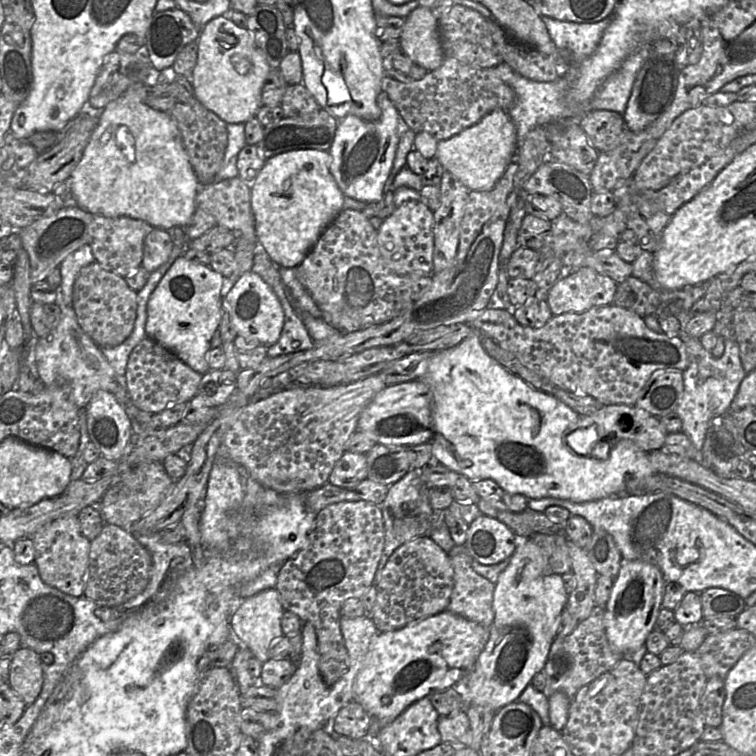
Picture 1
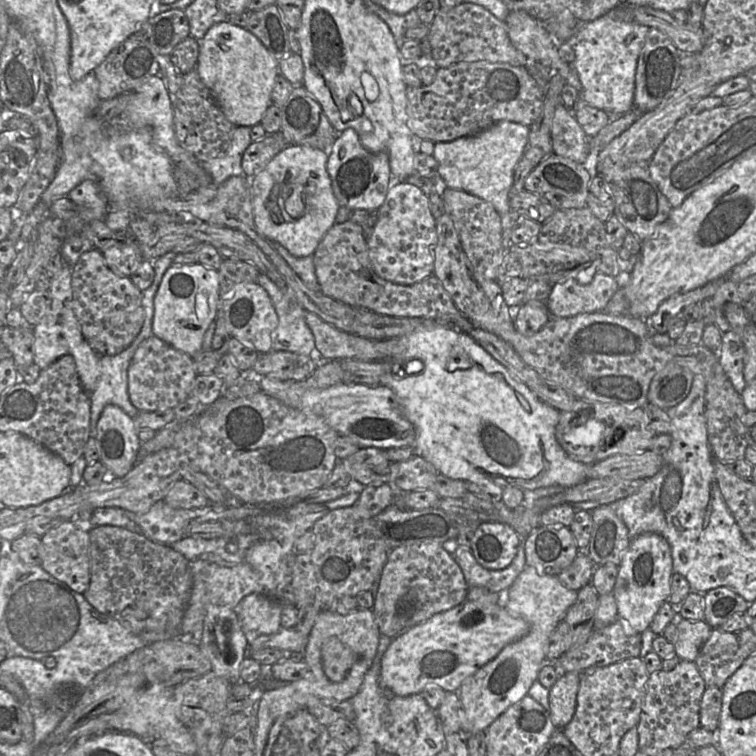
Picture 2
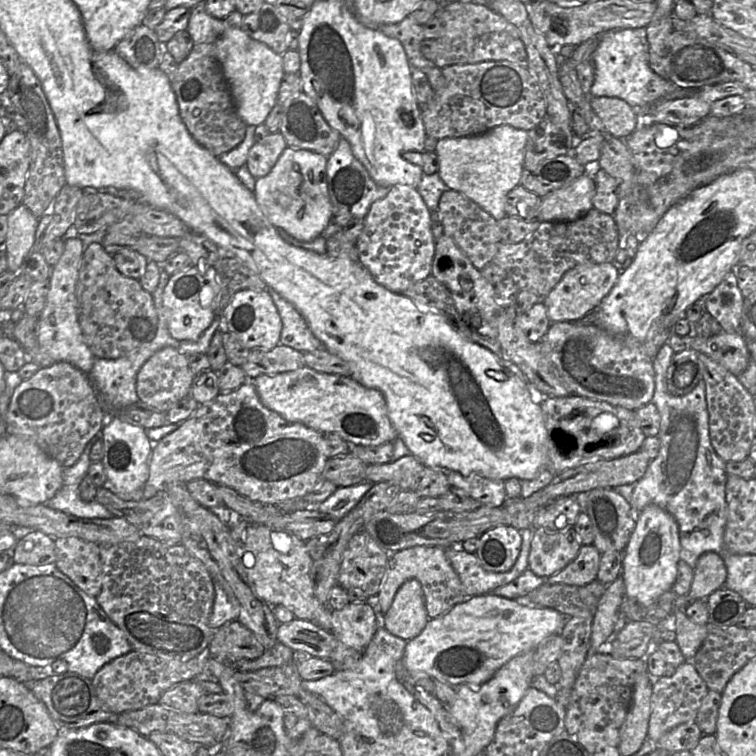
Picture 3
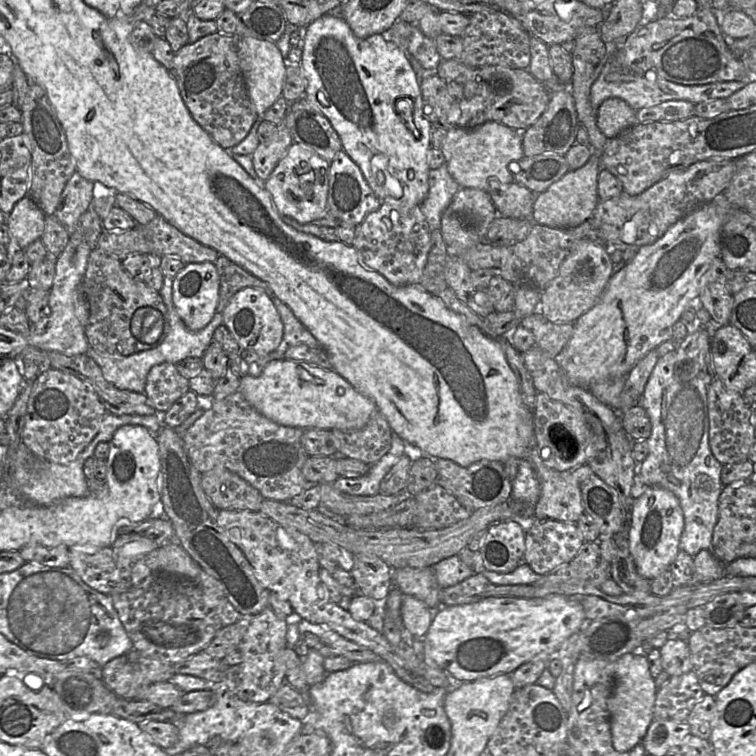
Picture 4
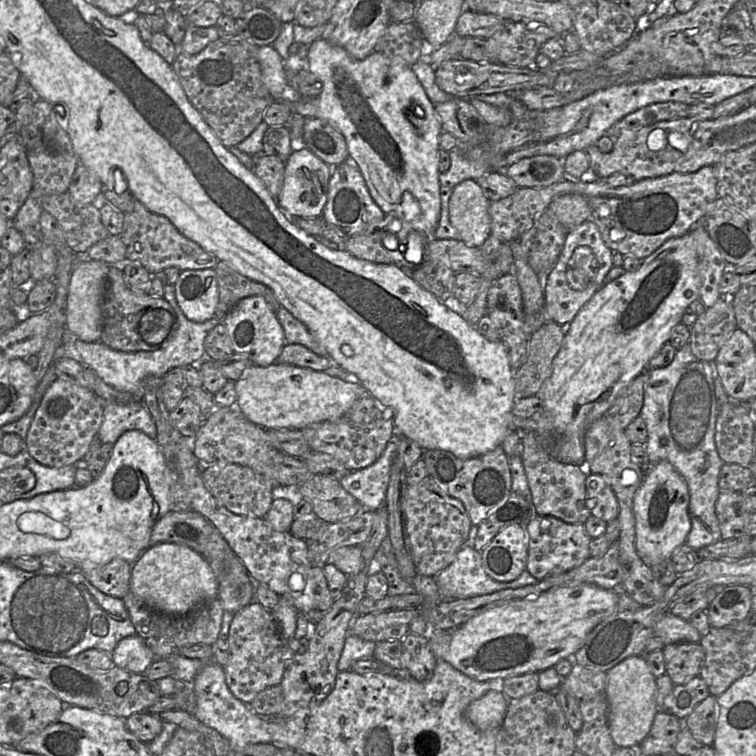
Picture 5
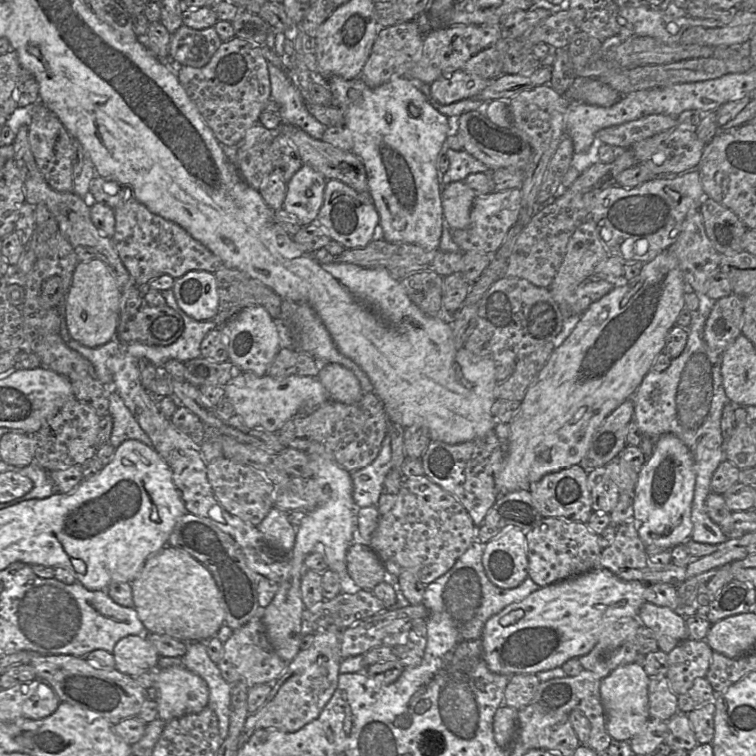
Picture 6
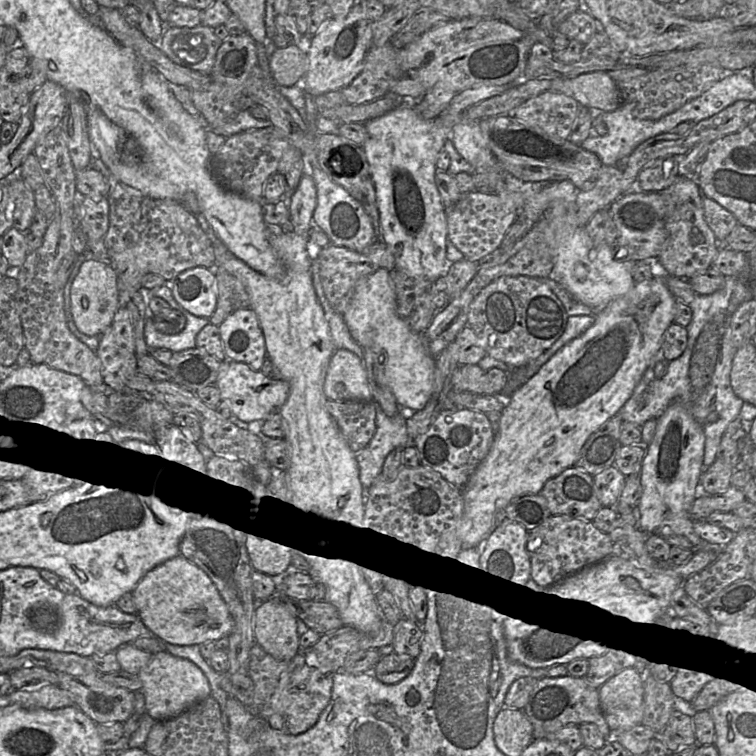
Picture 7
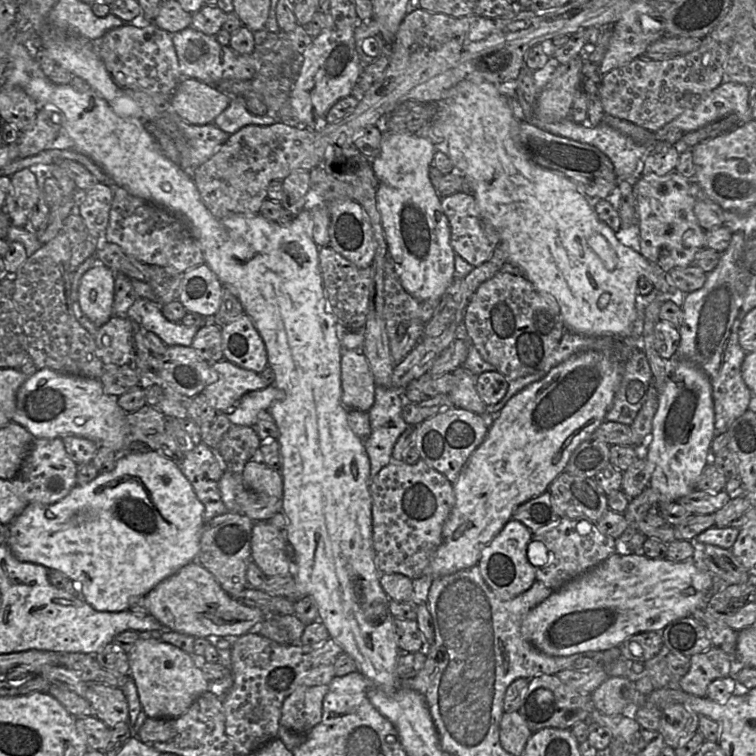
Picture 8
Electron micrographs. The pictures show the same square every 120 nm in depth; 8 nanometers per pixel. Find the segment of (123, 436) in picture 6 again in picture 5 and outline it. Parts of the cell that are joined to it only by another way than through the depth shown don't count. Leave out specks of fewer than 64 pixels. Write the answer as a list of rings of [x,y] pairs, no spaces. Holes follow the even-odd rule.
[[[134,400],[129,403],[105,402],[103,403],[103,420],[97,437],[102,444],[114,445],[127,431],[138,430],[156,441],[156,424],[142,401]]]

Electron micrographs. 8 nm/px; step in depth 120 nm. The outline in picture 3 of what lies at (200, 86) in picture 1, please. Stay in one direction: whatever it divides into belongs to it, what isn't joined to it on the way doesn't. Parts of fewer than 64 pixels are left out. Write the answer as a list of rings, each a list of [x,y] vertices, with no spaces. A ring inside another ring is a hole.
[[[240,28],[224,30],[216,40],[217,59],[229,86],[238,116],[248,126],[264,124],[277,103],[280,82],[284,75],[282,55],[251,38]]]

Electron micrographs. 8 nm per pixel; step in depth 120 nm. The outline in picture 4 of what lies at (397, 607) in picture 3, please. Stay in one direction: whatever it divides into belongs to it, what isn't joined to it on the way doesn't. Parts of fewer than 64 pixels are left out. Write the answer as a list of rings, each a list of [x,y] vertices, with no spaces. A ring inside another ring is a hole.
[[[402,596],[402,622],[409,635],[414,638],[423,638],[425,636],[436,611],[430,609],[423,601],[414,596]]]

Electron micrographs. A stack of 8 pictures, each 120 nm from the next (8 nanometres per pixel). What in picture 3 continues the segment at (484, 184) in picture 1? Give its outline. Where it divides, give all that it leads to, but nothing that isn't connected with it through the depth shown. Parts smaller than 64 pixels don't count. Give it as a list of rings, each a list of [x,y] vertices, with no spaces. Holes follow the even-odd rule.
[[[500,125],[479,135],[438,140],[439,177],[448,189],[460,192],[496,221],[501,220],[506,217],[508,192],[520,185],[527,138],[525,130]]]

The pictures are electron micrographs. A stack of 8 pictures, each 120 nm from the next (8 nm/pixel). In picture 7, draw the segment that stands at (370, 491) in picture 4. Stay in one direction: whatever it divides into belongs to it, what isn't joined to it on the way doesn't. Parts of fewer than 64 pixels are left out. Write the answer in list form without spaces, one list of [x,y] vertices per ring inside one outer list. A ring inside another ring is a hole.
[[[375,403],[376,430],[369,444],[356,453],[359,468],[359,479],[366,491],[378,479],[382,472],[387,455],[397,449],[410,444],[407,433],[407,411],[398,412],[395,416],[387,416]]]

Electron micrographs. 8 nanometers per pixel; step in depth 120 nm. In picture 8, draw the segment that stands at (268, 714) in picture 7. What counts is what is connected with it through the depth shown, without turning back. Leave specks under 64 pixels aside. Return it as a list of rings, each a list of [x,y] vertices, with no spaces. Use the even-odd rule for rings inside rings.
[[[328,685],[300,686],[295,689],[283,701],[280,726],[307,734],[321,721],[323,699],[327,691]]]

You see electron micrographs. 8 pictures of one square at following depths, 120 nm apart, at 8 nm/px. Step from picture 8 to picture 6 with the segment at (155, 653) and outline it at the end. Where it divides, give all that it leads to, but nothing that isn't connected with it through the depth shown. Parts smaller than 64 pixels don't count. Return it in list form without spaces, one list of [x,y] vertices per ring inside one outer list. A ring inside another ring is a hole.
[[[183,665],[158,669],[154,687],[158,691],[158,716],[164,721],[199,713],[208,706],[207,683]]]

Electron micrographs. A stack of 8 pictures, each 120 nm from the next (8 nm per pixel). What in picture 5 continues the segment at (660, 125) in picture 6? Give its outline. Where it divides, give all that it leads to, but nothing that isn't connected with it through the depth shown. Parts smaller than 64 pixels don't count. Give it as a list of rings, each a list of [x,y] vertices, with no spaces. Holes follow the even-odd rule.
[[[680,102],[655,103],[643,107],[615,123],[608,131],[613,139],[623,132],[639,130],[661,121],[688,117],[689,106]]]

